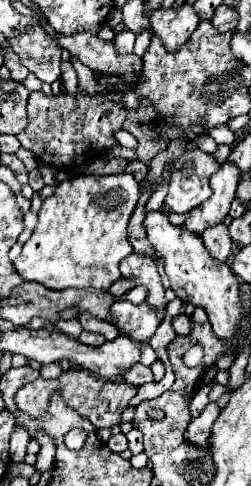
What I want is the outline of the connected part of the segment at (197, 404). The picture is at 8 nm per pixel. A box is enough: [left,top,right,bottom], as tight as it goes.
[191,380,215,418]

